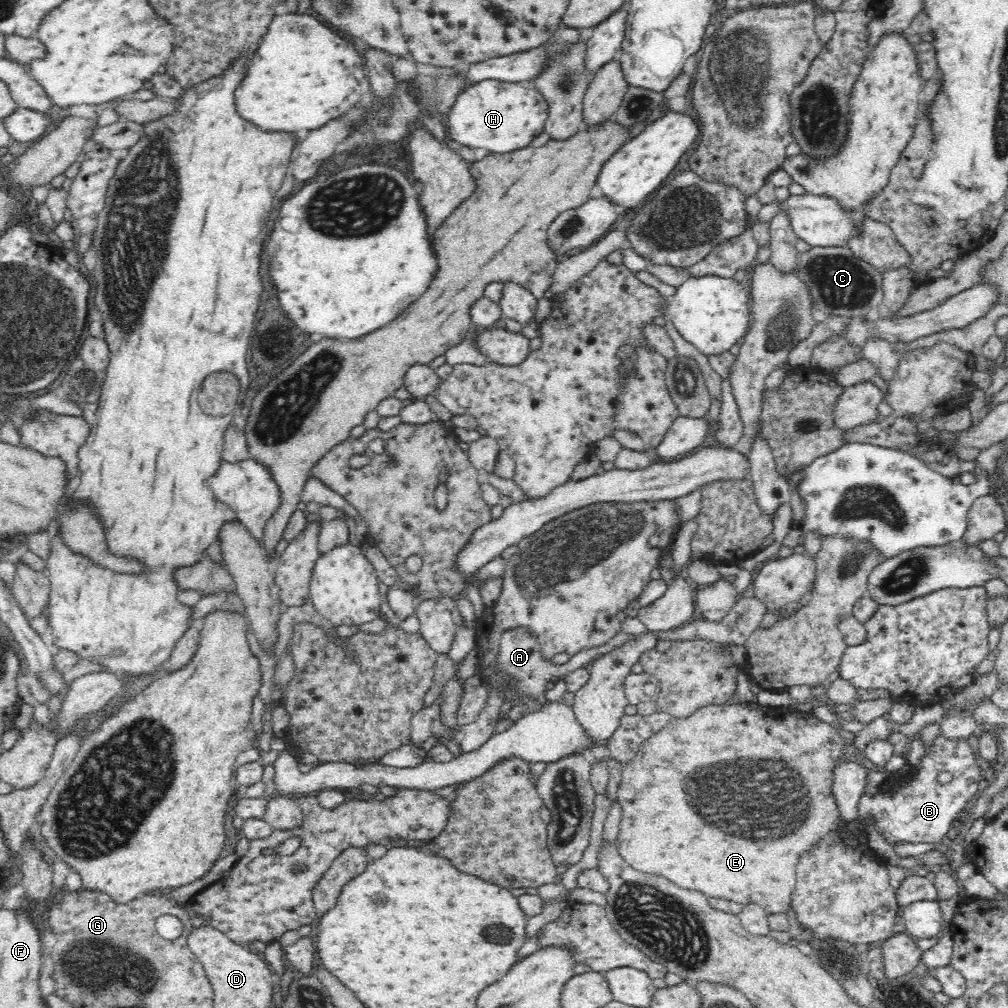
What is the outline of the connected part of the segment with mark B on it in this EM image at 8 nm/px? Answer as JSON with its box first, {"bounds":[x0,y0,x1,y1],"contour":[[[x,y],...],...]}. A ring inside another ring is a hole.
{"bounds":[855,732,982,847],"contour":[[[940,732],[932,744],[924,749],[924,756],[916,768],[912,767],[910,772],[902,774],[890,773],[875,793],[862,790],[855,808],[858,818],[872,822],[876,832],[891,847],[902,842],[940,843],[952,828],[952,822],[969,807],[980,790],[982,770],[976,753],[974,740],[952,738]],[[941,771],[950,773],[952,779],[944,784],[938,782],[937,776]]]}

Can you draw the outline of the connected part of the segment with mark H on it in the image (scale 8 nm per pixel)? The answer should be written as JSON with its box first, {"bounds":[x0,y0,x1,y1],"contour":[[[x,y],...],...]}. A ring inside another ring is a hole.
{"bounds":[443,80,548,154],"contour":[[[482,80],[466,86],[453,101],[443,121],[447,135],[468,148],[484,148],[494,154],[506,154],[528,146],[543,132],[548,114],[546,108],[542,108],[539,92],[523,82]]]}

